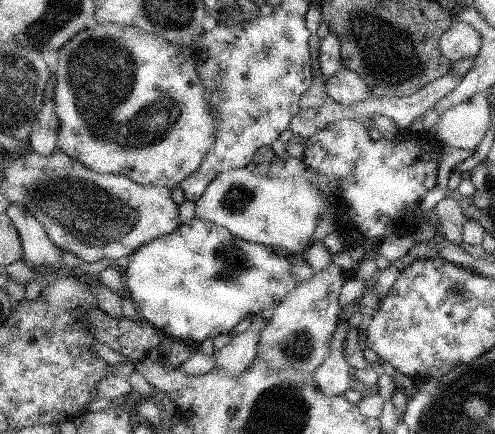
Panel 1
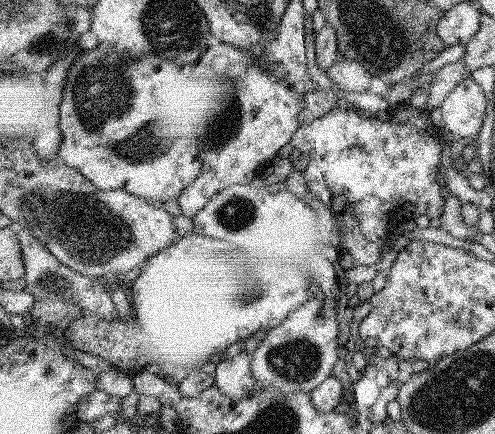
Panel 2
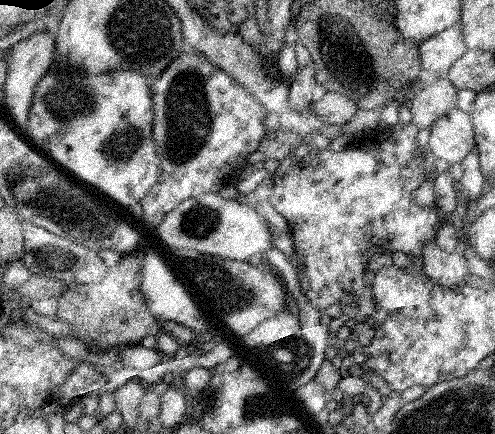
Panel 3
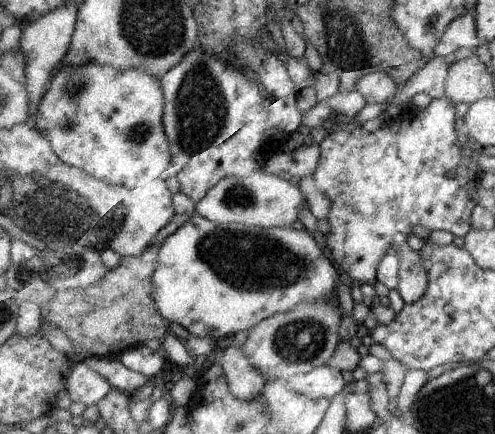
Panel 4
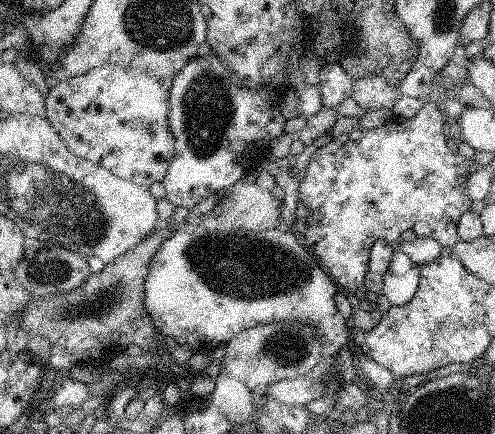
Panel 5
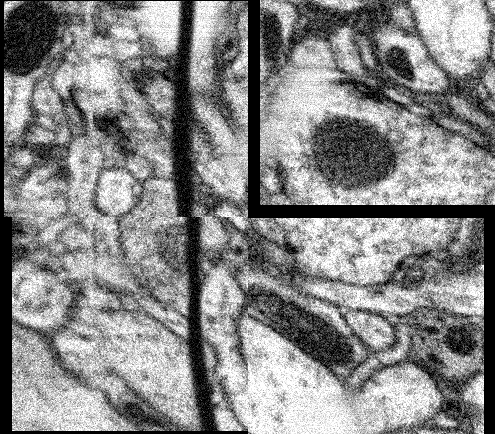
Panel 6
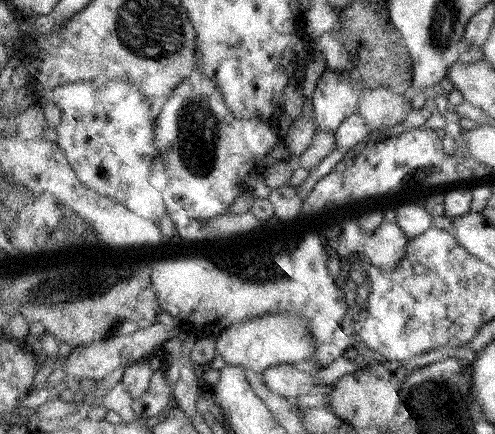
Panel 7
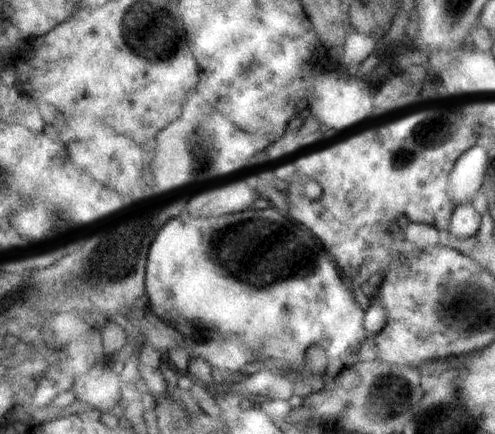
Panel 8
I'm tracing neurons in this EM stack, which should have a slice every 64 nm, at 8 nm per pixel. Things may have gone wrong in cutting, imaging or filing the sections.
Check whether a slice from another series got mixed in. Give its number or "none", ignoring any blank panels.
6

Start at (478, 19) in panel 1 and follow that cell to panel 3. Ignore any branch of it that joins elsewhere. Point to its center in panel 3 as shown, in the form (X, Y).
(478, 70)

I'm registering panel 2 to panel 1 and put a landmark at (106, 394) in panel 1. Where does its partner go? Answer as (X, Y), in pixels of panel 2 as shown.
(109, 409)

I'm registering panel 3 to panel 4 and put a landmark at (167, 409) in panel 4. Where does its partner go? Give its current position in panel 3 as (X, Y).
(183, 396)

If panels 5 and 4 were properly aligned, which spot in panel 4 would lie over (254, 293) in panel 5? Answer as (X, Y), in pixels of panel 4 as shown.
(266, 287)

